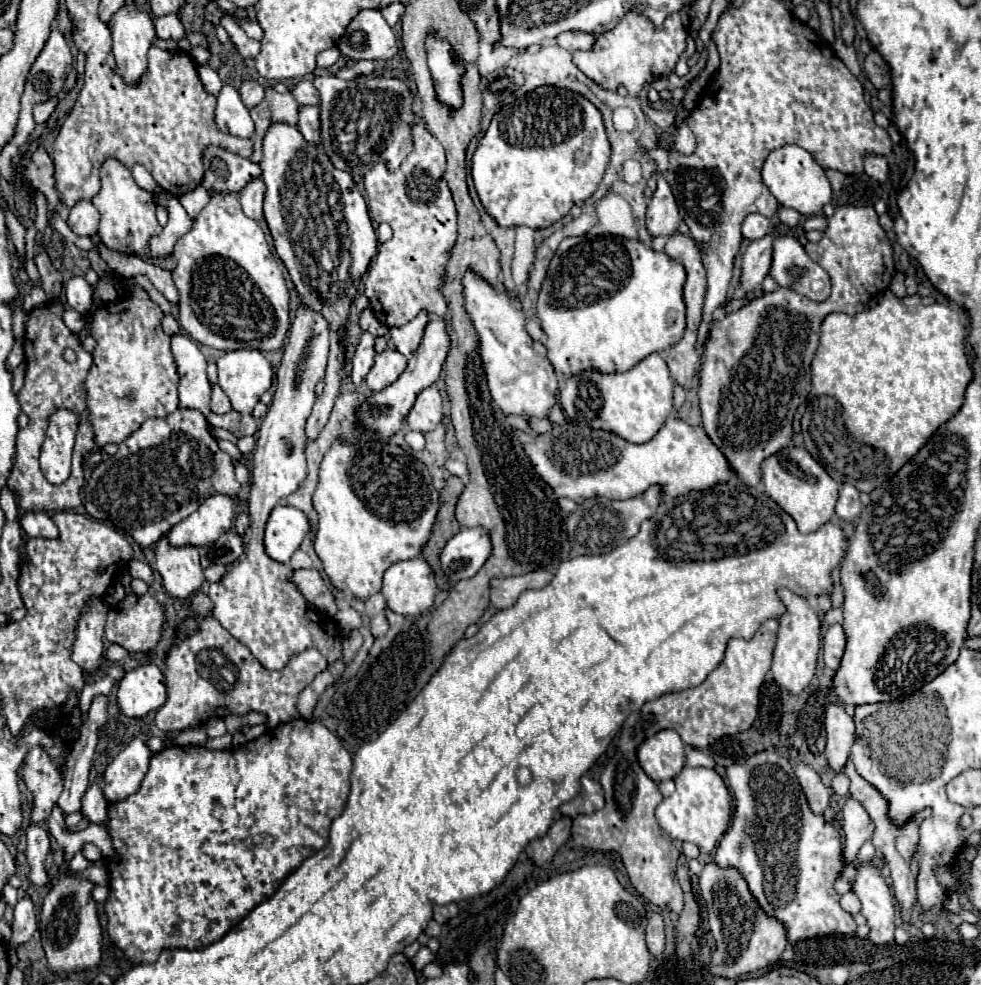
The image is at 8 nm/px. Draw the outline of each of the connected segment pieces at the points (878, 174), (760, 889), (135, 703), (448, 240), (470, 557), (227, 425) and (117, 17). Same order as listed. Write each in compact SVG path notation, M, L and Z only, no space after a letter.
M868 156L864 160L864 170L870 178L884 184L888 180L888 160L884 156Z
M764 750L744 764L728 766L726 778L734 796L734 816L718 844L716 864L740 868L766 914L786 926L790 942L826 934L856 934L852 914L840 908L840 896L832 888L844 868L840 834L808 808L788 758Z
M152 662L126 672L118 684L118 706L126 716L146 716L148 712L158 710L166 700L164 674Z
M414 122L412 152L404 158L402 166L390 172L384 162L378 162L362 178L370 216L376 222L390 224L394 230L394 236L378 246L378 254L364 280L370 308L390 328L404 326L424 308L438 316L444 316L448 310L440 286L444 282L444 266L456 242L456 208L444 180L444 170L442 144L422 122Z
M462 528L452 536L440 554L440 566L452 582L472 578L492 552L490 536L484 528Z
M230 410L226 412L224 416L216 416L214 412L208 412L208 422L212 426L218 426L218 428L224 428L228 432L232 432L234 436L254 436L258 426L256 426L256 420L250 416L250 414L240 414L236 410Z
M130 2L130 4L124 4L118 12L114 12L114 16L108 22L108 28L112 32L112 54L118 64L118 74L124 78L124 82L134 84L146 74L146 54L156 38L152 18L142 6L138 6L136 2Z

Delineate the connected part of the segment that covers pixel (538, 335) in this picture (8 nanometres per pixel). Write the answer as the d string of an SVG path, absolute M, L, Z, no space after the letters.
M534 314L530 320L528 320L526 330L528 330L528 334L530 334L534 340L544 342L544 330L540 328L540 320L538 320L538 316L536 316L536 314Z

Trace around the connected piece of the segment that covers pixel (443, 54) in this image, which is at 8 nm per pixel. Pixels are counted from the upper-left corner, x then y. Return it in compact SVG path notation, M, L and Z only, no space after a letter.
M428 36L426 52L428 52L428 66L440 102L448 104L450 108L460 108L462 106L460 76L464 74L464 68L456 64L452 46L444 40L436 40L434 36Z

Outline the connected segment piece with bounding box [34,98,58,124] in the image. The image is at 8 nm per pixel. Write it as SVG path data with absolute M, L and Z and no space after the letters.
M56 98L54 100L48 100L48 102L44 102L44 104L38 104L36 108L34 108L34 120L36 120L36 124L44 124L48 118L50 118L50 114L54 112L54 108L56 108Z

